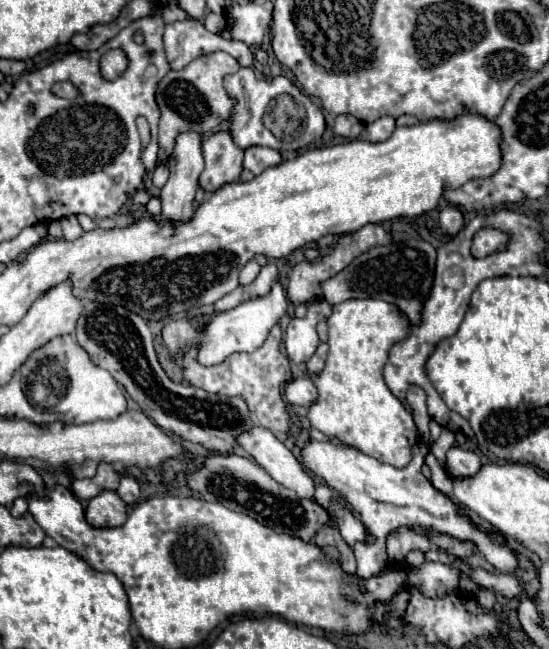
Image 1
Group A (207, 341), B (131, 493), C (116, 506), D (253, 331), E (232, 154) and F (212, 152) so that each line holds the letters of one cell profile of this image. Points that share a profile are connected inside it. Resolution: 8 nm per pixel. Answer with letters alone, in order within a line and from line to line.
A D
B
C
E F

